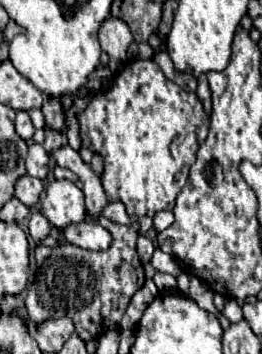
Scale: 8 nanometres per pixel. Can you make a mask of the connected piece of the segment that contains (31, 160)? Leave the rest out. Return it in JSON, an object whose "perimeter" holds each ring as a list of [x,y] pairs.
{"perimeter":[[[33,143],[29,147],[29,155],[25,159],[25,167],[27,167],[27,175],[37,177],[37,179],[45,179],[47,171],[49,171],[49,153],[45,151],[45,147],[41,143]]]}

